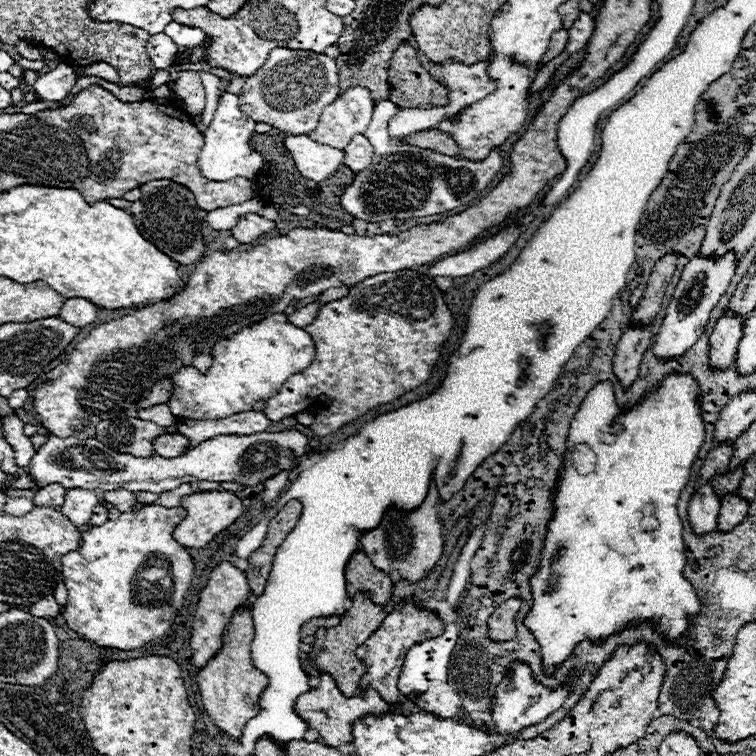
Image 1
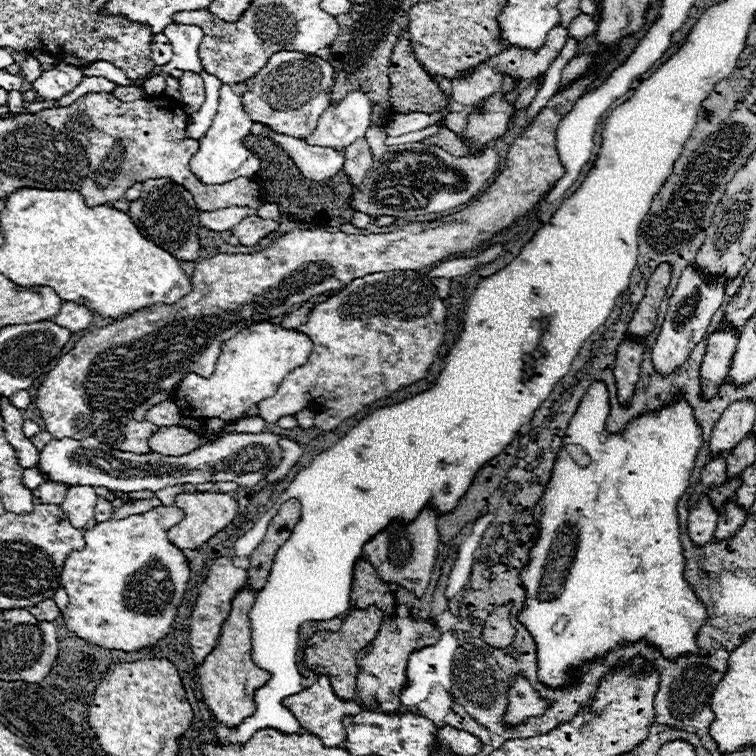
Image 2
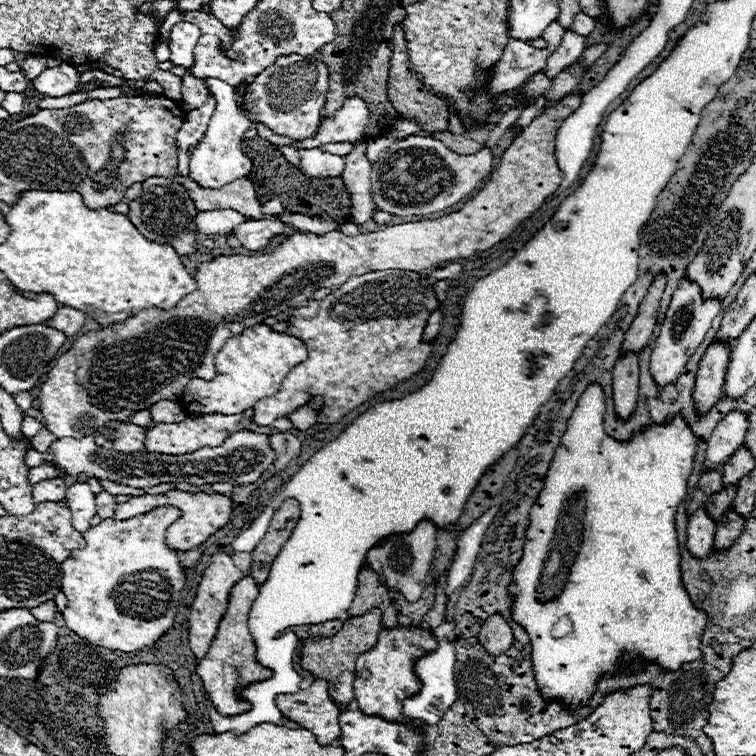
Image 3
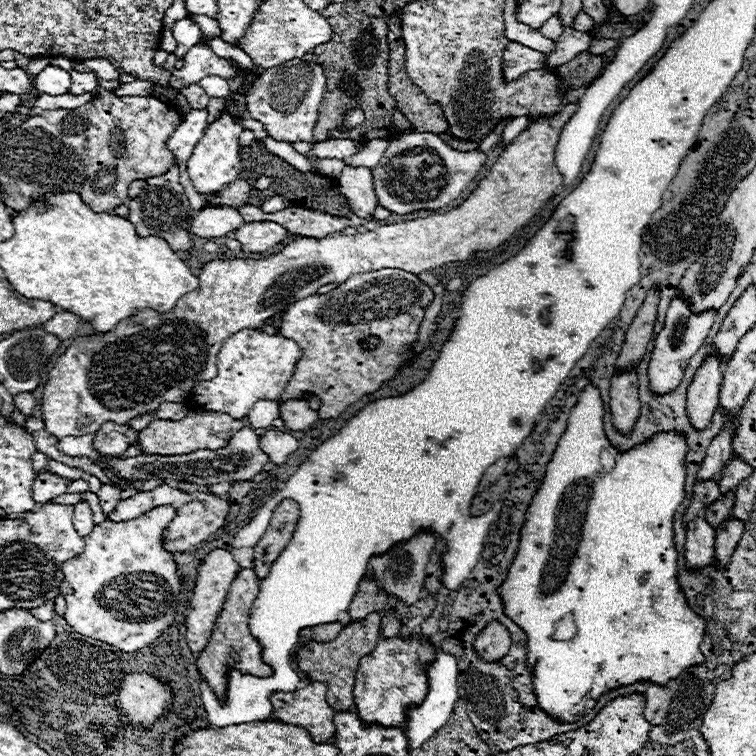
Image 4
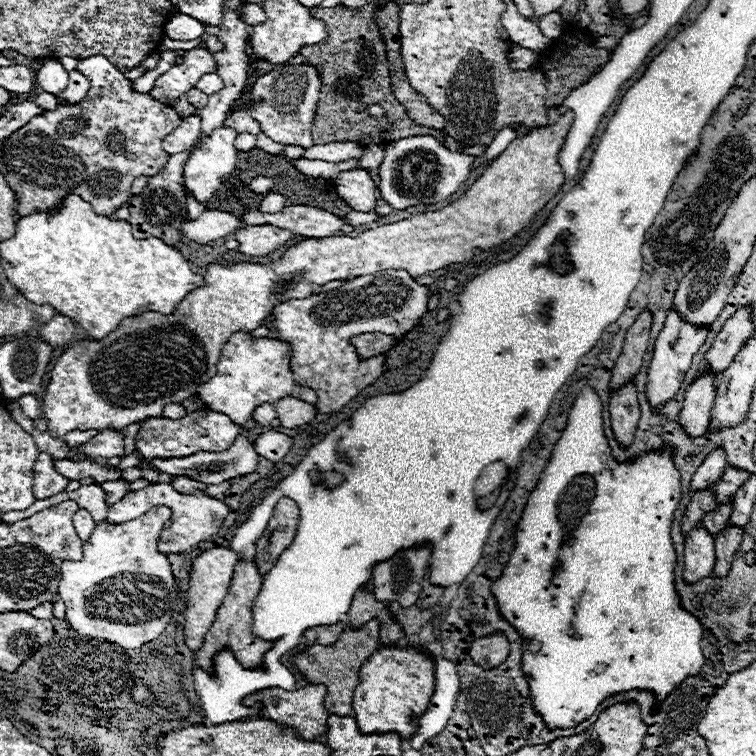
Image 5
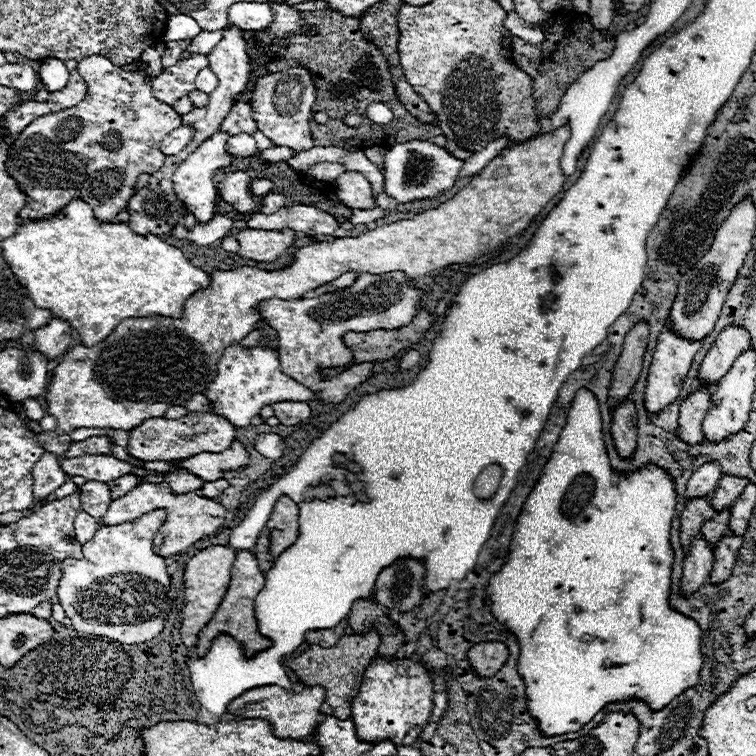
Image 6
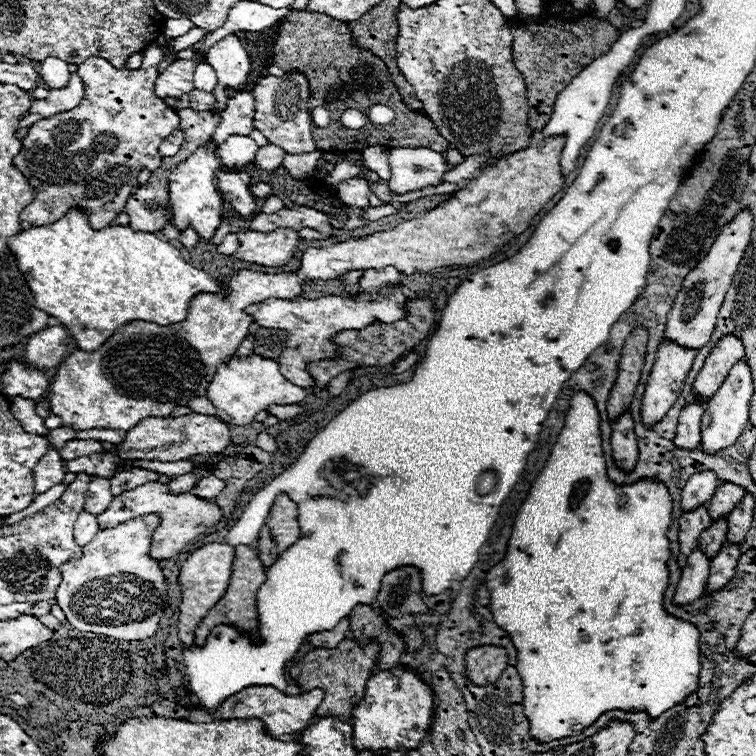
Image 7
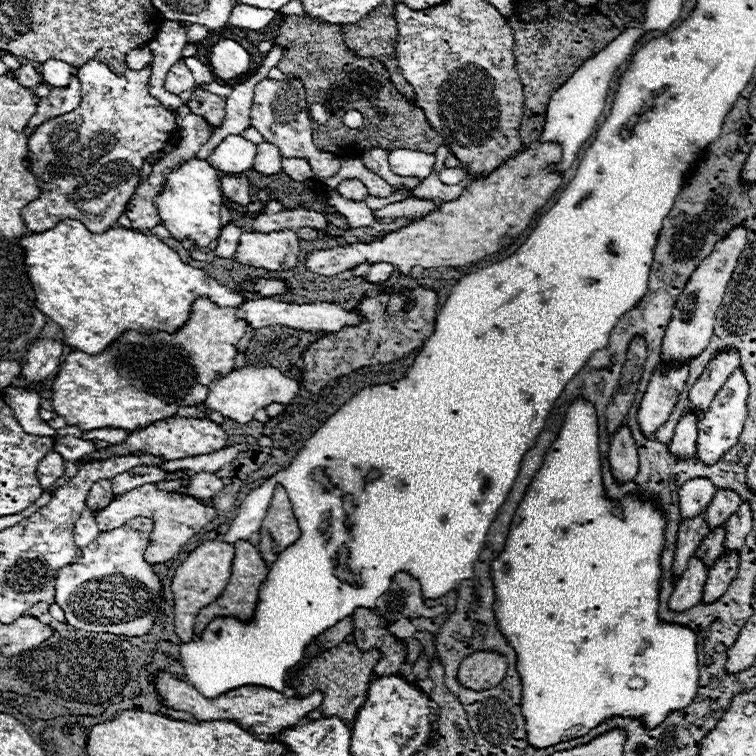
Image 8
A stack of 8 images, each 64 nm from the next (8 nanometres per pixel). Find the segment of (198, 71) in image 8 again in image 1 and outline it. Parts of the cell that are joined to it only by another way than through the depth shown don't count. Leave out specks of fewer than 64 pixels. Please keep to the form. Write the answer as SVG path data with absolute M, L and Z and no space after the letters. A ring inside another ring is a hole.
M224 92L220 96L220 102L218 102L218 108L216 108L212 122L204 132L204 146L202 146L200 156L198 156L198 168L206 176L206 180L226 182L226 180L234 180L238 176L244 176L244 178L256 176L256 172L264 166L264 158L258 152L254 152L248 144L250 136L256 134L254 126L256 126L256 122L250 120L240 110L238 96Z

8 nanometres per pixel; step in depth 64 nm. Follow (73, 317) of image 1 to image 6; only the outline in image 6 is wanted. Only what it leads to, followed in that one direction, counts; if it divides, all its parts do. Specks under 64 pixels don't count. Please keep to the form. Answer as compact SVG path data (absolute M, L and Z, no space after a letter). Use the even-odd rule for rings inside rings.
M52 318L52 322L48 322L46 326L38 328L34 332L34 344L32 348L38 350L42 356L46 356L46 360L56 360L62 354L68 352L72 342L72 328L68 322Z

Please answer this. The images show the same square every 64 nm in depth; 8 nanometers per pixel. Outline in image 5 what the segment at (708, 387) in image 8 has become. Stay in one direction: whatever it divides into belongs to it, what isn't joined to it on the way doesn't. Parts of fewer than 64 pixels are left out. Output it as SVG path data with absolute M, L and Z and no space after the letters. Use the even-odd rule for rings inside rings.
M740 308L732 318L724 322L712 348L706 352L706 370L712 374L722 374L752 334L754 326L748 318L748 310Z

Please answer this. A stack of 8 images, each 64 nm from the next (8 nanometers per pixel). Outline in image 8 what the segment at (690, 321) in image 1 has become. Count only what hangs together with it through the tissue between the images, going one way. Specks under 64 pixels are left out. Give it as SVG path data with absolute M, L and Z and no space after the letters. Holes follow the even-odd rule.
M662 366L656 368L638 408L638 426L646 438L652 438L654 432L666 424L684 390L686 378L688 366L668 372L662 372Z

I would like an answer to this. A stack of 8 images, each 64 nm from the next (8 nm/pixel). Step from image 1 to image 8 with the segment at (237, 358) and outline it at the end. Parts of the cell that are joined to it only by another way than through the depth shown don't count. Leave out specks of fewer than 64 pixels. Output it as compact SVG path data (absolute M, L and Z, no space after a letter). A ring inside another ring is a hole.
M244 366L242 370L230 372L226 378L218 378L218 382L214 382L214 386L210 386L210 394L204 404L208 410L216 410L234 422L246 424L254 418L256 410L264 408L270 402L290 404L296 398L296 394L298 394L298 382L286 378L280 370Z

